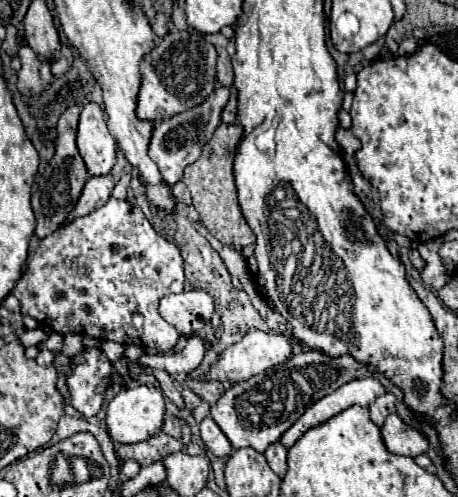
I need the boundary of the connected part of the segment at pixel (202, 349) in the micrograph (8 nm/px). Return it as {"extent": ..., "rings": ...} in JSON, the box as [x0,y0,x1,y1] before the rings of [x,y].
{"extent":[139,336,209,376],"rings":[[[195,336],[195,338],[187,340],[187,346],[181,352],[161,354],[161,356],[159,354],[143,354],[139,358],[139,364],[147,366],[147,368],[165,370],[171,376],[177,376],[177,374],[183,376],[183,374],[193,372],[201,364],[207,350],[209,350],[209,346],[199,336]]]}

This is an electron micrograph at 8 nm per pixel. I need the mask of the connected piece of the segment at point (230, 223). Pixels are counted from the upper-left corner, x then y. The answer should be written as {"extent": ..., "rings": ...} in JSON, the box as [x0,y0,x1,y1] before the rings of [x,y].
{"extent":[183,124,255,248],"rings":[[[221,124],[215,130],[213,138],[203,146],[201,156],[193,164],[189,164],[183,174],[183,182],[191,192],[193,206],[201,214],[201,224],[207,226],[207,230],[223,244],[231,244],[235,248],[243,248],[255,242],[255,234],[241,214],[237,202],[237,188],[233,180],[233,158],[241,136],[243,128],[239,124]]]}

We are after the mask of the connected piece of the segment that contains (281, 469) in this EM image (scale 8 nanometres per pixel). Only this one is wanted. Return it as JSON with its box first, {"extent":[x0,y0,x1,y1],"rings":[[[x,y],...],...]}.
{"extent":[263,444,287,478],"rings":[[[271,444],[271,446],[263,452],[263,456],[267,458],[271,470],[273,470],[279,478],[283,478],[285,472],[287,472],[287,448],[283,448],[283,446],[279,446],[279,444]]]}

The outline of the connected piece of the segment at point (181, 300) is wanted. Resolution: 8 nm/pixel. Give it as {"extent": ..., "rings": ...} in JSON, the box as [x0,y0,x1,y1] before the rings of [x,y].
{"extent":[159,290,213,338],"rings":[[[191,290],[181,294],[171,294],[161,300],[159,314],[177,328],[185,338],[199,334],[203,326],[211,320],[213,302],[203,290]]]}

